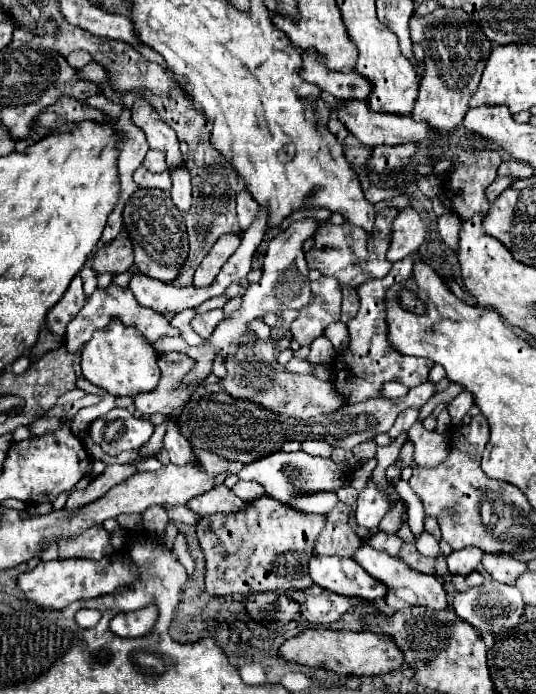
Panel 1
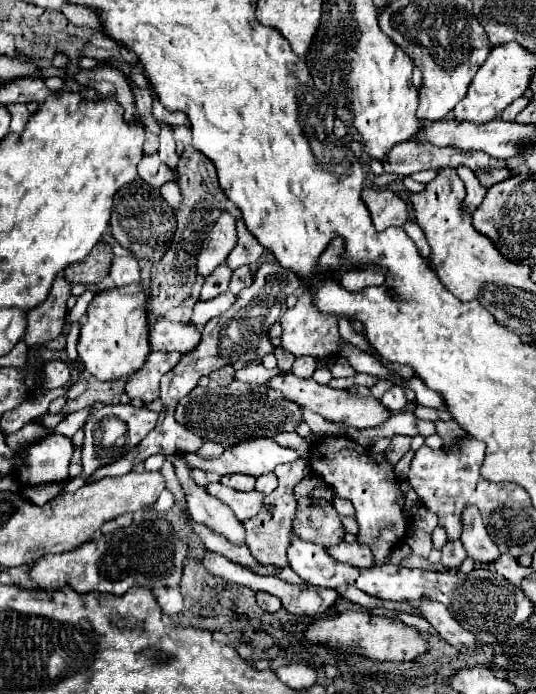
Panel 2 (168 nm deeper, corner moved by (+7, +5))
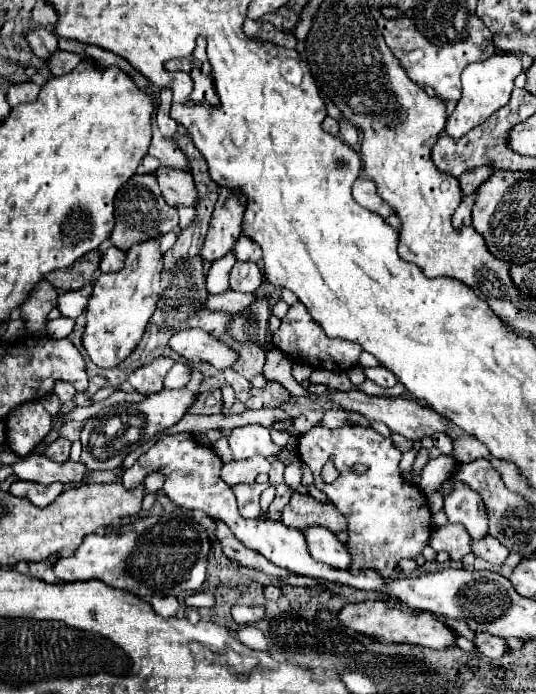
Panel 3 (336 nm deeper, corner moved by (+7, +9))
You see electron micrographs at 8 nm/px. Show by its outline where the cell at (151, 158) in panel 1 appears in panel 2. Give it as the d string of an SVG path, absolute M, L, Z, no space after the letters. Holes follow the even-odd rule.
M157 154L143 156L143 160L139 162L139 176L153 188L161 188L167 182L177 182L177 172L169 166L163 166Z

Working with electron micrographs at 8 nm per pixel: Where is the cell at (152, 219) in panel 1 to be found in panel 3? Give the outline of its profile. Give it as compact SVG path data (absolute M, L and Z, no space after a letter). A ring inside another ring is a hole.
M135 174L127 184L123 184L115 196L115 228L111 234L111 242L127 252L131 246L141 244L145 240L155 240L165 232L177 228L179 216L177 210L171 208L161 196L159 184L153 174Z

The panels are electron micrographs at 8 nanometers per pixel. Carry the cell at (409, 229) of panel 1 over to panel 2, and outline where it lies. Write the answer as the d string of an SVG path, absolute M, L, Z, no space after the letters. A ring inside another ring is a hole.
M363 188L361 200L365 202L373 226L377 230L385 230L389 226L403 226L409 218L407 204L395 192L385 188Z

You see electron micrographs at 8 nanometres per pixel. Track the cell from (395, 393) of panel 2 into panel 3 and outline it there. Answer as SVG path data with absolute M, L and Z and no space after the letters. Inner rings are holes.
M377 366L377 368L363 368L363 372L365 372L365 376L369 378L369 380L373 380L377 386L381 386L381 388L391 388L391 386L395 386L397 384L397 378L395 378L395 374L391 374L387 368L383 368L383 366Z

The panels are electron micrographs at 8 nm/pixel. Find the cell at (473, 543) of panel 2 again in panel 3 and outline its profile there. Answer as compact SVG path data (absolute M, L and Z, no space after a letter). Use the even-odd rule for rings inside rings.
M459 486L445 498L445 514L449 522L459 522L465 526L473 540L481 540L489 534L487 514L483 500L469 486Z

